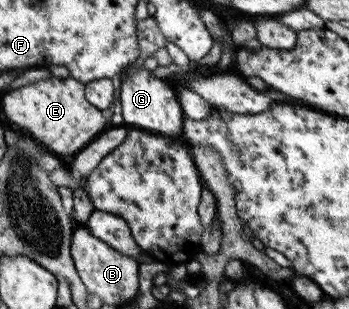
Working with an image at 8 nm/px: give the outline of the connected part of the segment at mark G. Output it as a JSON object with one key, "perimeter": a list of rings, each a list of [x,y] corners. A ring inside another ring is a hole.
{"perimeter":[[[131,66],[122,72],[121,88],[119,88],[119,102],[123,125],[129,128],[151,131],[159,135],[171,136],[180,139],[184,134],[185,114],[175,88],[152,75],[151,71],[144,68],[132,69]]]}

